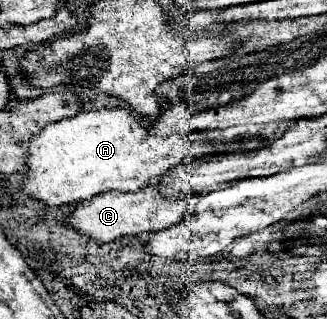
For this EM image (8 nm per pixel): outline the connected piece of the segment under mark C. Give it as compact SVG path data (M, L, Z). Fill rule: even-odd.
M157 184L147 186L145 190L139 190L139 192L105 192L91 198L89 202L75 206L69 222L79 232L95 238L97 242L109 242L125 234L141 236L143 232L165 230L181 222L181 218L187 216L187 212L197 200L199 200L199 194L189 194L189 192L181 196L165 196Z

